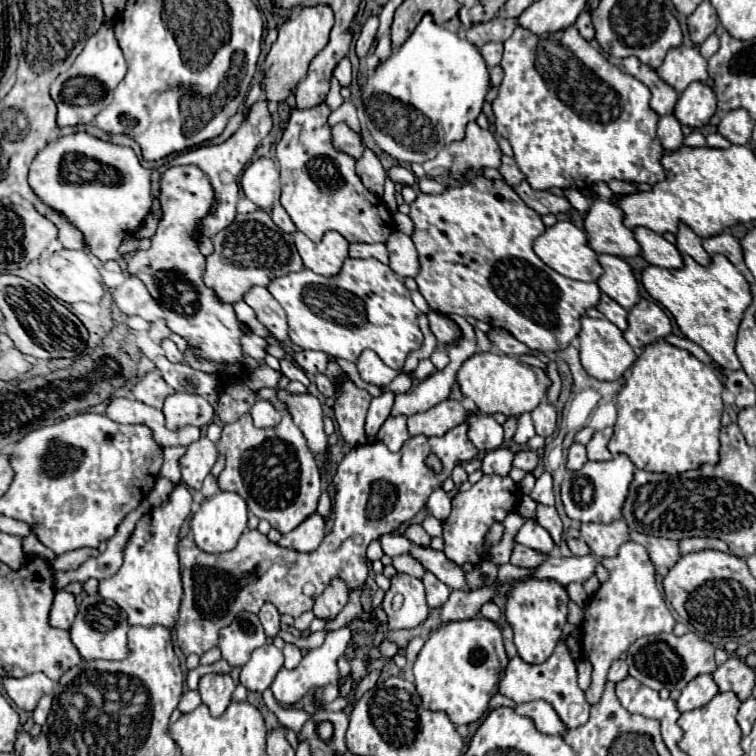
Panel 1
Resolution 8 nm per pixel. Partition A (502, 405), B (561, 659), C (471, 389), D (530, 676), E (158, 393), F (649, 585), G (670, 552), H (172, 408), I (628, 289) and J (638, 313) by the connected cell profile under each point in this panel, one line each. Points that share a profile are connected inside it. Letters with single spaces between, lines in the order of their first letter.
A C
B D
E
F
G
H
I
J

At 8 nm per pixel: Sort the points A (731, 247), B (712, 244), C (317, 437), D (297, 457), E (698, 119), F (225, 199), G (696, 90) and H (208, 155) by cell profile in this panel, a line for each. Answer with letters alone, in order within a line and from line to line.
A B
C
D
E G
F H

